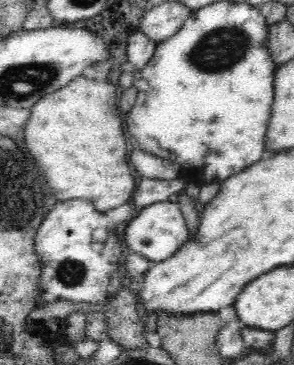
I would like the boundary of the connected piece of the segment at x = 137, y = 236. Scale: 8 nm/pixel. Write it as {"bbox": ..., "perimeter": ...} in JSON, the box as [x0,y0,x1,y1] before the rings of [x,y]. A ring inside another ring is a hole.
{"bbox":[125,201,189,263],"perimeter":[[[161,201],[150,204],[140,210],[125,228],[125,242],[131,252],[145,256],[147,260],[158,263],[173,256],[185,241],[189,240],[188,222],[185,221],[180,206],[171,201]]]}

